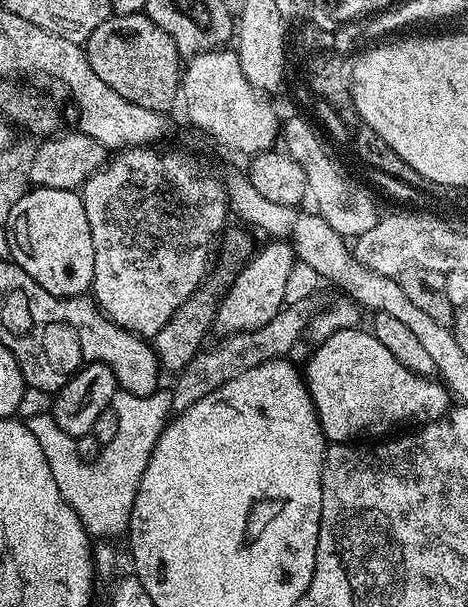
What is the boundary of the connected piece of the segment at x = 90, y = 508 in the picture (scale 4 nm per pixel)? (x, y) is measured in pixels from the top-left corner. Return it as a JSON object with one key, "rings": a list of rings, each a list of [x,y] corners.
{"rings":[[[165,388],[156,390],[148,397],[116,391],[114,400],[111,401],[111,409],[117,415],[116,435],[98,451],[97,462],[91,464],[82,462],[80,451],[69,444],[71,437],[57,427],[50,413],[26,419],[27,427],[36,437],[37,444],[41,444],[41,452],[45,452],[45,460],[49,460],[49,472],[53,472],[57,488],[61,488],[61,496],[69,504],[69,508],[77,512],[78,518],[92,537],[119,536],[128,531],[132,504],[139,490],[141,476],[148,466],[160,432],[170,421],[174,411],[172,396],[172,391]]]}

